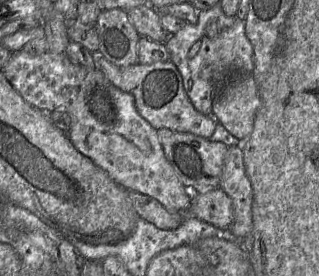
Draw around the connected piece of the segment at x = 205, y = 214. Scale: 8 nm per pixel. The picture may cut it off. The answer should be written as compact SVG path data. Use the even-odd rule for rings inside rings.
M217 188L201 194L193 194L188 214L211 224L221 231L226 231L234 219L231 198Z

